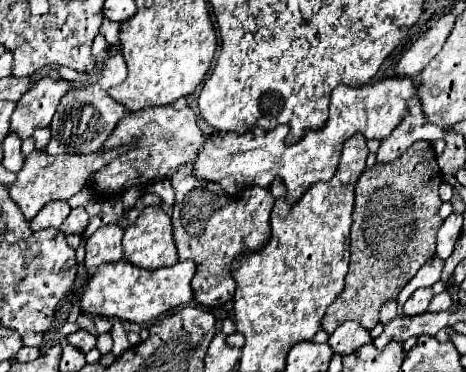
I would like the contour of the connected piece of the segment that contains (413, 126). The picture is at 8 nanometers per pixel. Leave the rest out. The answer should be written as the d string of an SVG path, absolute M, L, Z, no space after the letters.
M416 99L408 101L410 115L402 119L402 123L392 131L388 139L380 141L380 147L376 151L376 163L392 163L398 159L414 141L426 139L426 141L436 141L444 139L447 132L442 127L436 127L424 117L422 105L416 103Z

